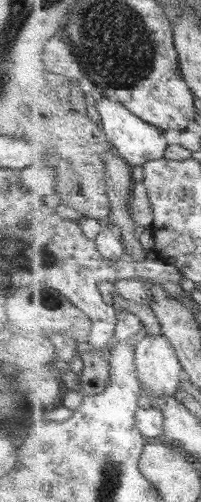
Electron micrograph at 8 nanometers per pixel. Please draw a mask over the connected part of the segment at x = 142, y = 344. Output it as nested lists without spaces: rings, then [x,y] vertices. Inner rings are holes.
[[[161,332],[159,333],[159,335],[149,335],[149,336],[146,335],[143,339],[141,339],[136,344],[135,357],[136,357],[136,368],[138,378],[140,379],[140,384],[142,385],[142,389],[144,391],[147,391],[147,393],[149,393],[149,395],[144,396],[151,401],[151,406],[153,408],[158,408],[156,407],[156,405],[154,405],[154,403],[152,403],[152,400],[155,399],[155,397],[161,397],[161,395],[167,395],[167,397],[171,397],[171,395],[174,396],[175,393],[177,393],[177,390],[179,390],[181,387],[180,379],[182,379],[185,376],[185,371],[177,355],[177,351],[175,347],[173,347],[171,339],[169,339],[167,335],[164,335]]]

